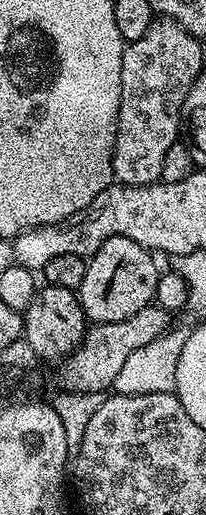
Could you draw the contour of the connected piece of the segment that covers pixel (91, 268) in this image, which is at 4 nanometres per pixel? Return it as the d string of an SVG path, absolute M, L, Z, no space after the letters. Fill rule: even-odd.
M113 237L105 241L86 262L84 283L77 289L78 302L82 305L87 318L94 323L116 323L136 315L144 306L154 301L154 292L158 286L160 268L154 262L155 254L127 237Z

